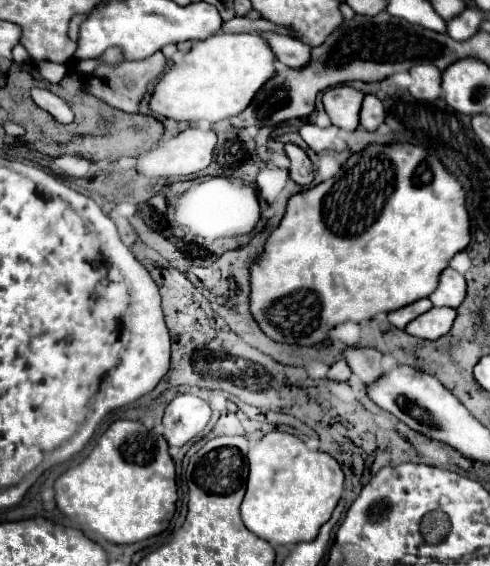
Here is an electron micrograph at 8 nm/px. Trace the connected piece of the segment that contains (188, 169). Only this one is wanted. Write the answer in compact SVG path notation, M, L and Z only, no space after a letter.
M188 127L182 133L178 133L176 137L170 137L168 141L164 141L162 147L148 151L146 155L138 157L136 163L136 171L144 177L150 179L160 179L160 177L184 177L184 175L192 175L198 173L202 169L206 169L212 161L212 149L216 145L216 135L212 129L196 129L196 127Z

